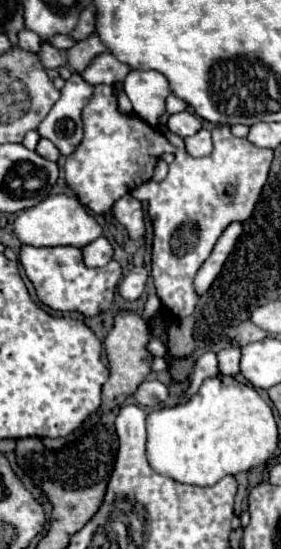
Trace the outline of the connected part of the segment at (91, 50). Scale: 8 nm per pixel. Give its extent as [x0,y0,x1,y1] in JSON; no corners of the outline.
[67,34,107,72]

